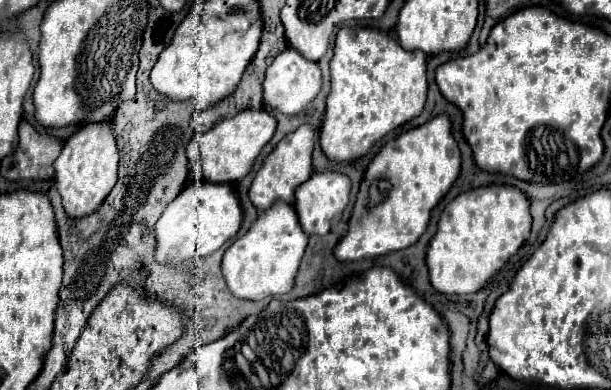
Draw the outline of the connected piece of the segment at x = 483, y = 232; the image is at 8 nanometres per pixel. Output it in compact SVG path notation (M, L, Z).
M490 184L456 196L440 214L438 232L430 240L426 252L432 286L444 294L482 290L530 236L532 218L528 206L526 194L508 184Z

